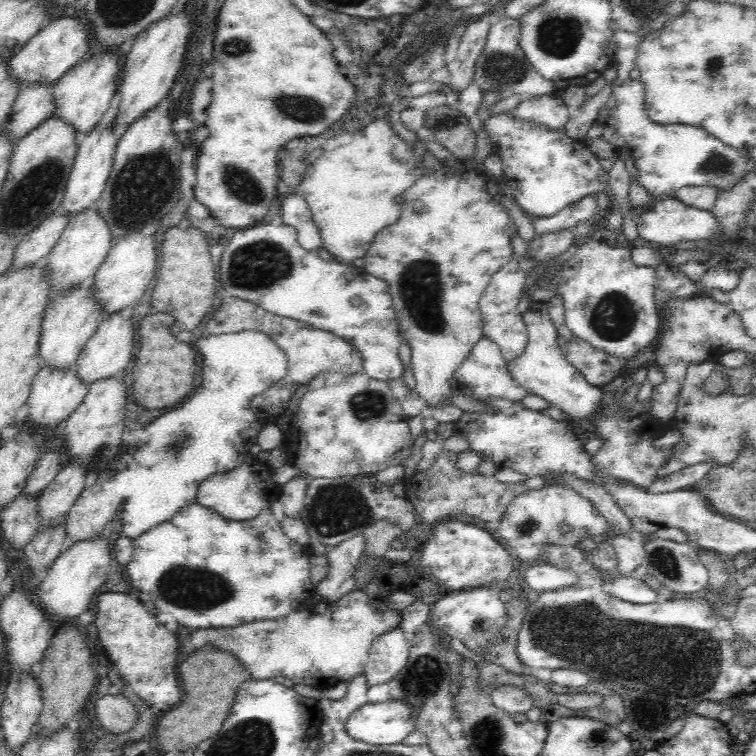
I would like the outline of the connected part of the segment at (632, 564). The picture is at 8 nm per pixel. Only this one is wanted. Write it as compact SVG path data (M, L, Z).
M637 534L614 535L610 539L615 551L615 567L618 576L634 576L638 566L644 564L643 540Z

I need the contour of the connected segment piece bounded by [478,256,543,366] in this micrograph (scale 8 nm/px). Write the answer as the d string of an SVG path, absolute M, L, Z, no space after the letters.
M530 256L526 259L513 257L510 262L506 262L492 276L478 301L483 336L496 343L507 366L510 366L512 362L516 362L524 354L526 344L528 344L527 329L523 322L523 316L517 310L517 304L524 294L524 279L528 271L540 272L542 266L542 262L536 262Z

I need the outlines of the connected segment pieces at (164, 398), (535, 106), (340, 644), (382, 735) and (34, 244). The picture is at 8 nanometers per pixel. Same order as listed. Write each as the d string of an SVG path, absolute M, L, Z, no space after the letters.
M152 312L146 314L136 326L138 352L136 352L136 361L131 365L134 368L131 390L134 400L148 410L164 408L180 402L184 396L192 392L194 386L196 356L188 344L172 338L169 326L173 322L174 319L168 314Z
M555 93L521 101L512 113L516 118L538 121L550 129L561 129L569 119L568 107Z
M356 592L346 594L342 600L323 604L320 608L294 611L270 620L255 620L238 626L194 630L184 636L180 644L180 663L206 646L234 655L250 674L251 680L270 680L286 676L298 685L308 685L326 692L348 678L362 673L369 660L374 639L387 633L401 621L400 613L382 607L374 594Z
M391 700L366 703L347 719L345 730L356 742L386 746L400 743L410 731L416 730L414 713L405 702Z
M58 208L55 214L46 218L34 232L17 244L10 269L24 270L36 266L42 258L47 258L59 242L67 222L62 209Z

